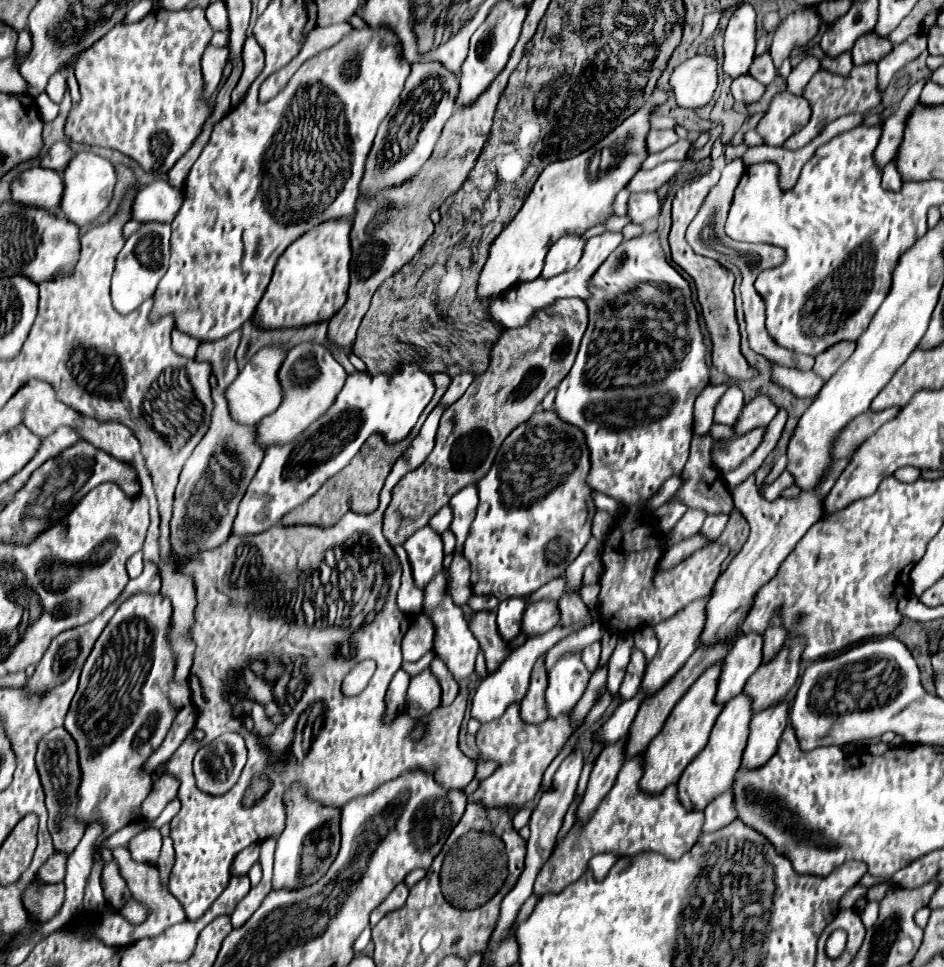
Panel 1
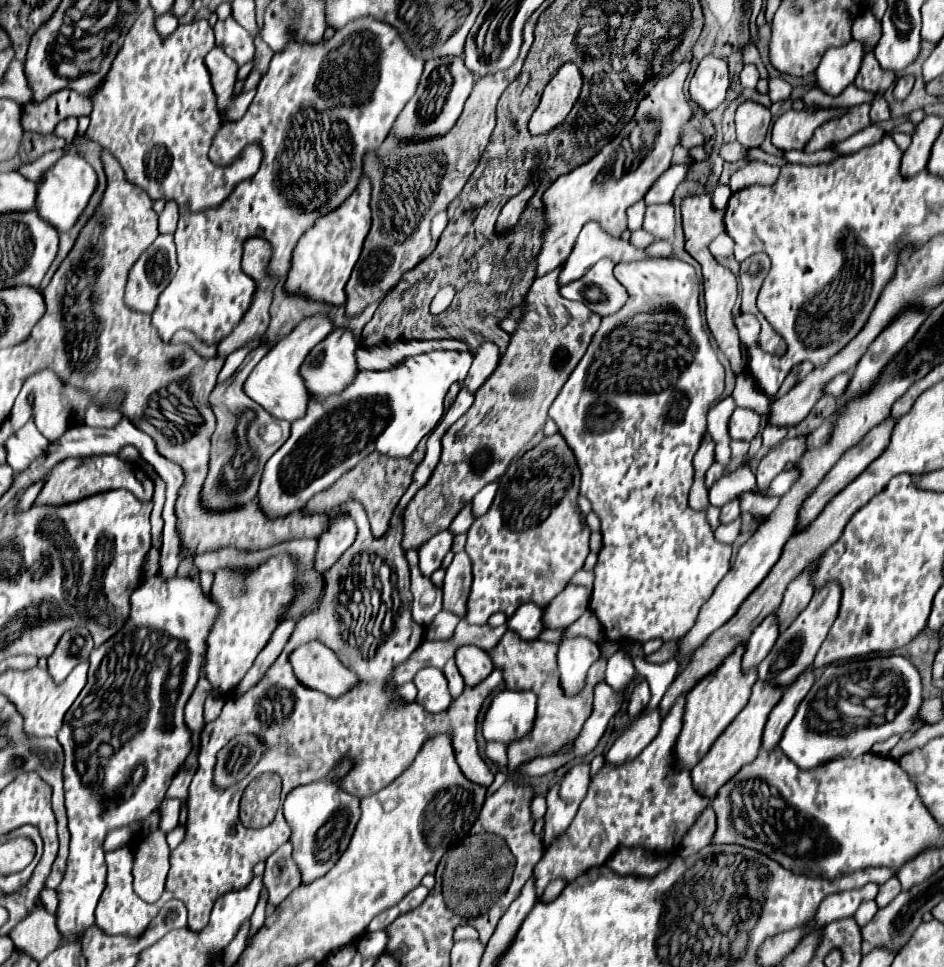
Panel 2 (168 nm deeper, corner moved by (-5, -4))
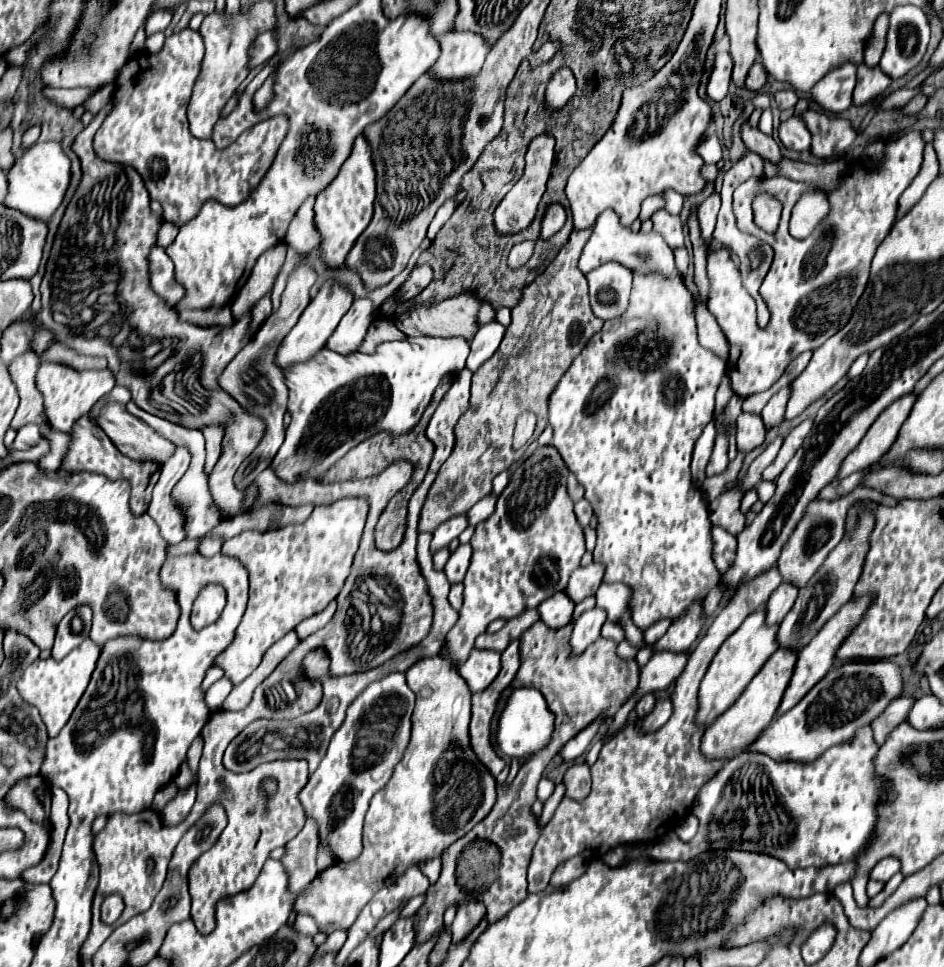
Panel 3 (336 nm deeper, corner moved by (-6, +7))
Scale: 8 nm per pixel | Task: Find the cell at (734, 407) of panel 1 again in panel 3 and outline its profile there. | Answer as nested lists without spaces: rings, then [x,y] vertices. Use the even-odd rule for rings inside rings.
[[[740,414],[736,420],[736,446],[738,452],[752,452],[766,440],[766,428],[760,416]]]

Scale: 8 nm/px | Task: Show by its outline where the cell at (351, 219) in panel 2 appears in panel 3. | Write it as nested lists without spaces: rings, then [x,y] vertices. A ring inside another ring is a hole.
[[[358,136],[348,160],[342,164],[338,176],[332,184],[322,190],[316,198],[316,222],[318,230],[322,230],[322,256],[324,262],[330,266],[342,266],[350,246],[354,246],[356,238],[366,230],[372,220],[374,212],[374,198],[376,198],[376,170],[372,162],[372,150],[366,136]]]

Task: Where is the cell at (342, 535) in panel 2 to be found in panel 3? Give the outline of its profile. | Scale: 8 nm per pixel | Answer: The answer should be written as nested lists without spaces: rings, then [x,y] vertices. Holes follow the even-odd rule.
[[[342,498],[326,506],[316,506],[310,518],[302,524],[288,524],[266,532],[248,530],[224,542],[222,554],[238,558],[250,574],[250,600],[246,614],[232,646],[228,646],[216,662],[234,684],[240,684],[256,670],[272,644],[338,598],[350,576],[366,516],[366,498]]]

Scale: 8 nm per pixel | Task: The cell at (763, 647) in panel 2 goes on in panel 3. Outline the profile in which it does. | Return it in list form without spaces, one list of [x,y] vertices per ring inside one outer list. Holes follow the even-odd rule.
[[[782,582],[768,600],[768,624],[780,624],[782,618],[790,612],[794,606],[794,600],[798,596],[798,586]]]

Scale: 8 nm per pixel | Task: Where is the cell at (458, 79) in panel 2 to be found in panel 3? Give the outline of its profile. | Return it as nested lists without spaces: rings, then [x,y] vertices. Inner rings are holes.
[[[450,30],[440,38],[440,46],[442,46],[442,54],[438,58],[438,62],[430,68],[430,72],[436,78],[468,78],[470,74],[478,74],[478,70],[484,64],[486,54],[490,52],[488,42],[474,32],[460,32],[460,30]]]

